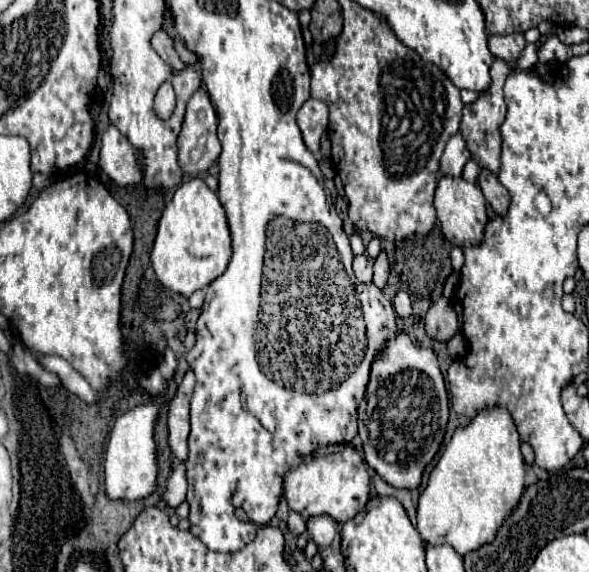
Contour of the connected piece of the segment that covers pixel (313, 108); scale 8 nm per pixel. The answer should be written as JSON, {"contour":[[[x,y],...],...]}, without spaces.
{"contour":[[[309,98],[297,114],[297,124],[301,128],[307,148],[317,154],[320,150],[321,136],[327,132],[327,124],[329,124],[329,110],[325,102]]]}

